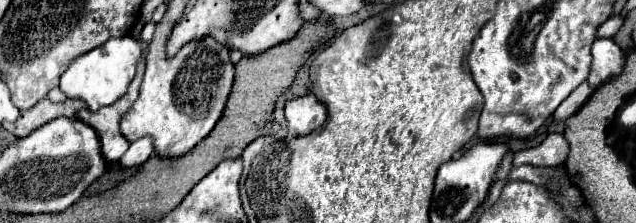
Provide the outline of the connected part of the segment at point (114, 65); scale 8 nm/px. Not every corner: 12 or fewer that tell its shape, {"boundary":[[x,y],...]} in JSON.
{"boundary":[[129,35],[73,61],[59,89],[91,111],[113,105],[137,73]]}

